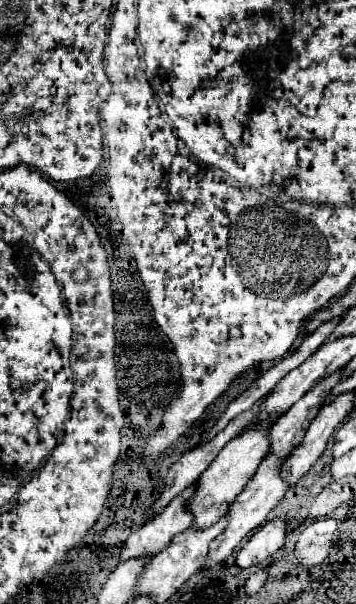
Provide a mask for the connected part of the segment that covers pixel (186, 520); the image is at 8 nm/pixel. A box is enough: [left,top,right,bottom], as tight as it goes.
[120,487,192,563]

